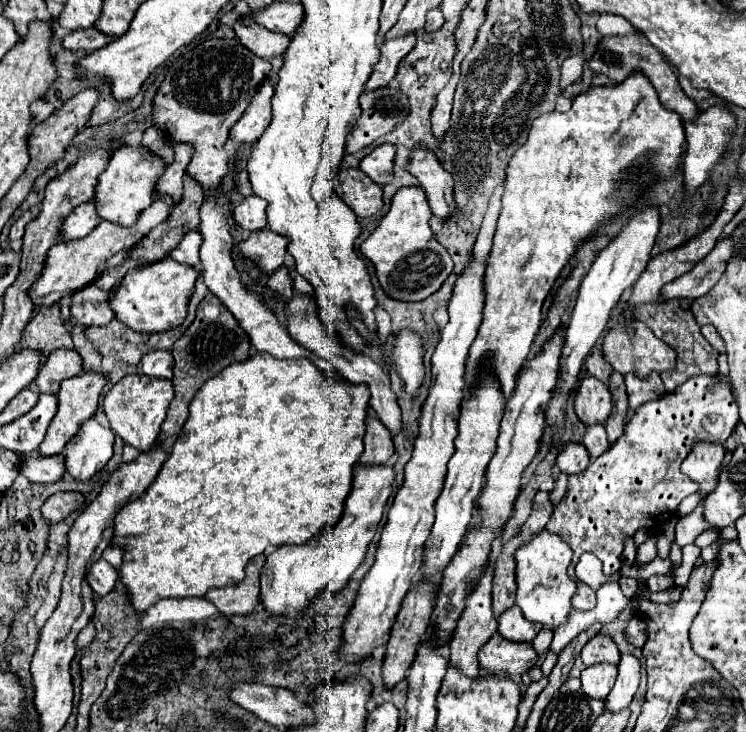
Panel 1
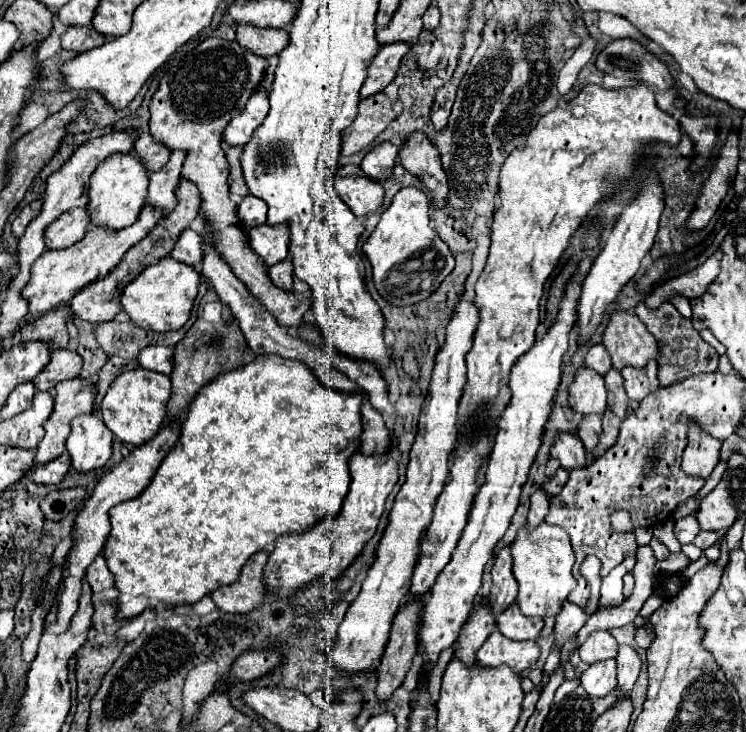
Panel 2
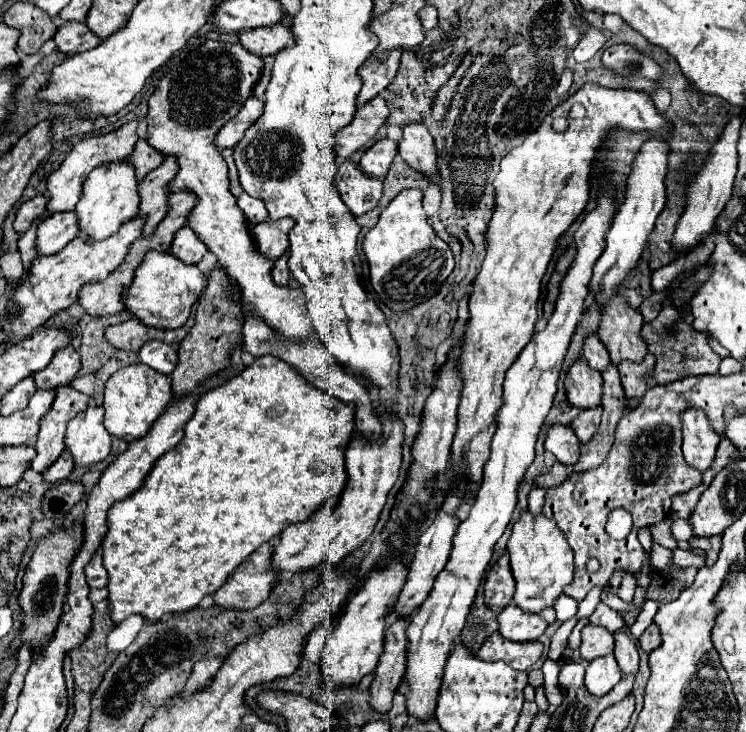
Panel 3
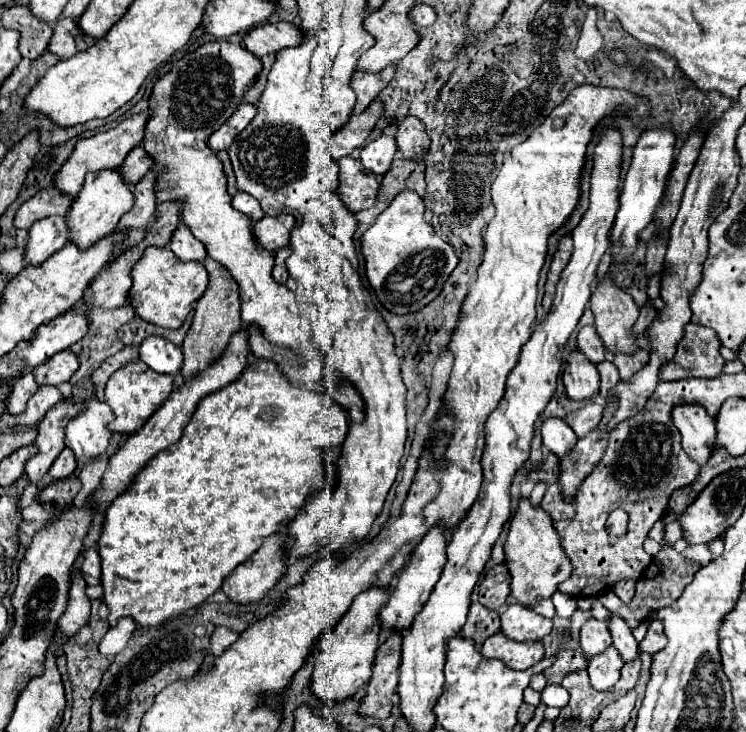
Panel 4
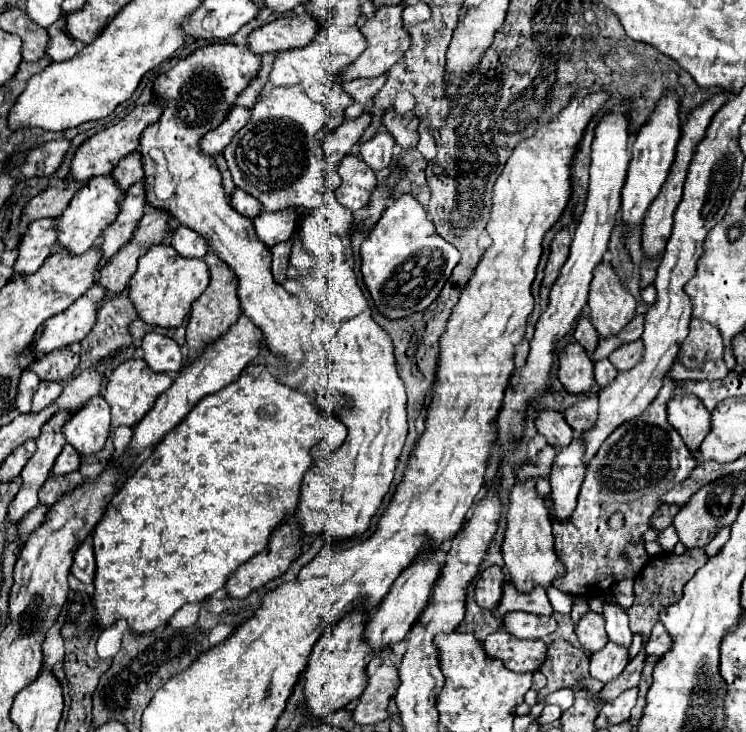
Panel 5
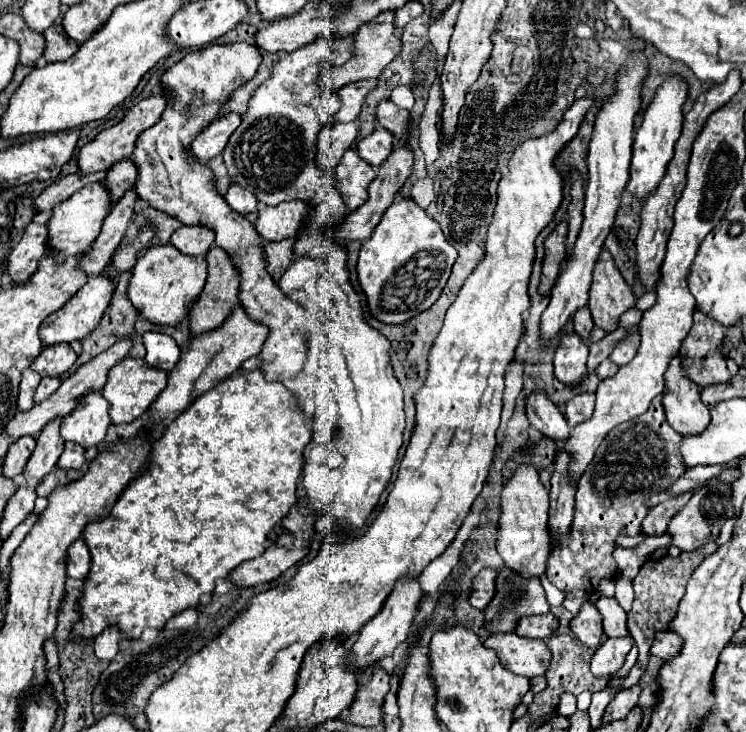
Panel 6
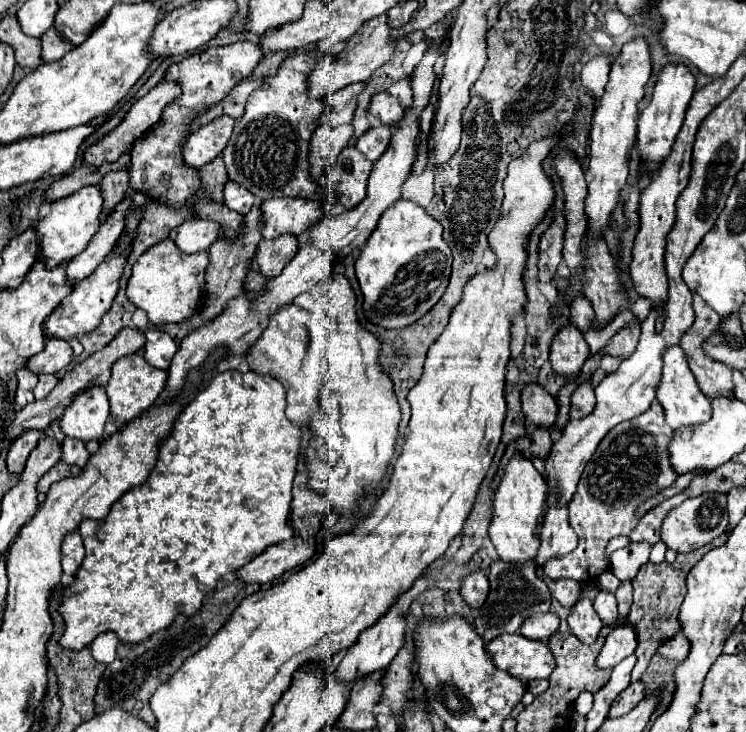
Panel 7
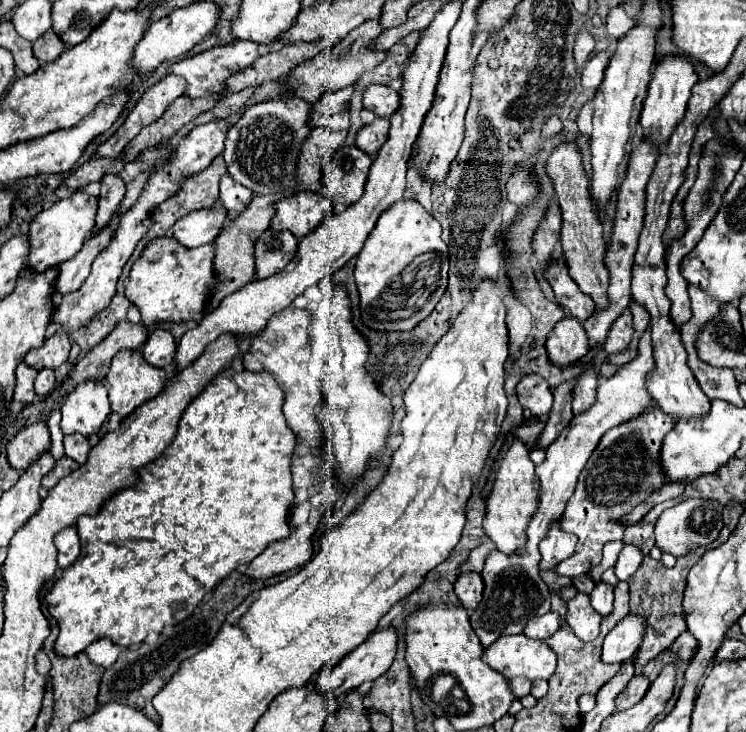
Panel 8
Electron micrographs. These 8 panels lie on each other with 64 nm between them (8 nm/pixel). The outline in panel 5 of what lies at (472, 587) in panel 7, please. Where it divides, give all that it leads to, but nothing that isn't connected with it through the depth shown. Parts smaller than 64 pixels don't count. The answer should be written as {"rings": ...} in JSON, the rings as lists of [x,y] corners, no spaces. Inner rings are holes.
{"rings":[[[490,566],[484,572],[480,572],[480,578],[476,580],[476,604],[486,610],[494,610],[496,604],[500,602],[500,592],[502,592],[502,582],[504,582],[504,572],[498,566]]]}

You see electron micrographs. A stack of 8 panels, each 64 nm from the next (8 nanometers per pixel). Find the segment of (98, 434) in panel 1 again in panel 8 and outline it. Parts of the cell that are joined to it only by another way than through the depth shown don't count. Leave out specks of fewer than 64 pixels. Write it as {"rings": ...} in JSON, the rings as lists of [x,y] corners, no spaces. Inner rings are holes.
{"rings":[[[86,380],[78,384],[62,406],[60,428],[64,434],[82,434],[92,436],[100,430],[102,422],[110,414],[108,392],[102,382]]]}

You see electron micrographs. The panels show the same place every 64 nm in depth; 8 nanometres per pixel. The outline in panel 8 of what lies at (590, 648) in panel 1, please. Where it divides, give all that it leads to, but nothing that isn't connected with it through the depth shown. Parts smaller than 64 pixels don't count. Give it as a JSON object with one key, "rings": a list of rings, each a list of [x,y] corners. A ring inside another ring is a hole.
{"rings":[[[576,594],[566,602],[566,608],[566,622],[574,630],[574,634],[584,642],[592,642],[600,632],[602,616],[590,606],[588,594]]]}

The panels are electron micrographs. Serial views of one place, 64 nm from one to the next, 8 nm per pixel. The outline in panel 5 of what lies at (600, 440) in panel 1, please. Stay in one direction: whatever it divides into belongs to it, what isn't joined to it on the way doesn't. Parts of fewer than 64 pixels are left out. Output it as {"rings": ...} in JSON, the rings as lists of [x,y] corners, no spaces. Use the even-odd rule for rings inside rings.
{"rings":[[[584,398],[570,408],[566,408],[566,422],[572,426],[576,436],[580,436],[582,428],[592,428],[592,422],[596,420],[598,412],[598,400],[596,398]]]}

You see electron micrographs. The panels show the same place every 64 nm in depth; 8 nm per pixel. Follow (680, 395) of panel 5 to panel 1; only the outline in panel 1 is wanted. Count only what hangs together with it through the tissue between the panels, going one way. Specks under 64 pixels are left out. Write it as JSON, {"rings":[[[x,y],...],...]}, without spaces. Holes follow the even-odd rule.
{"rings":[[[696,442],[688,456],[684,458],[682,472],[690,476],[704,496],[708,496],[716,488],[718,466],[724,458],[724,446],[716,442]]]}

